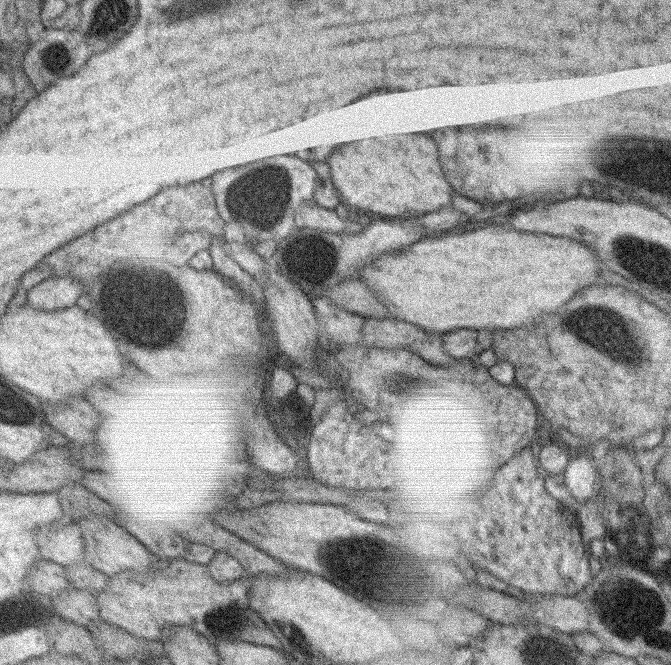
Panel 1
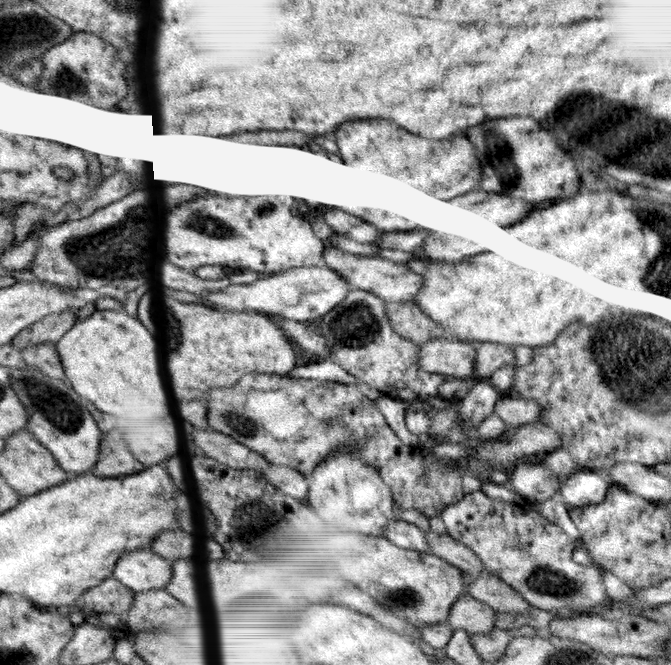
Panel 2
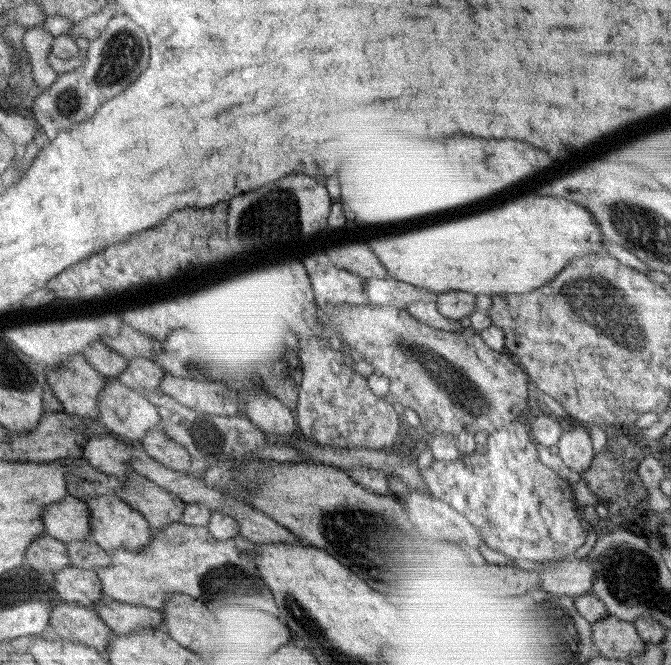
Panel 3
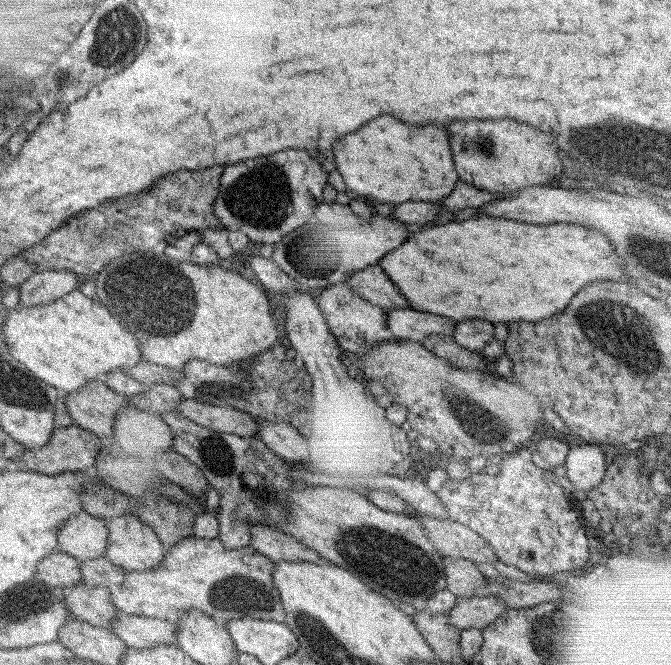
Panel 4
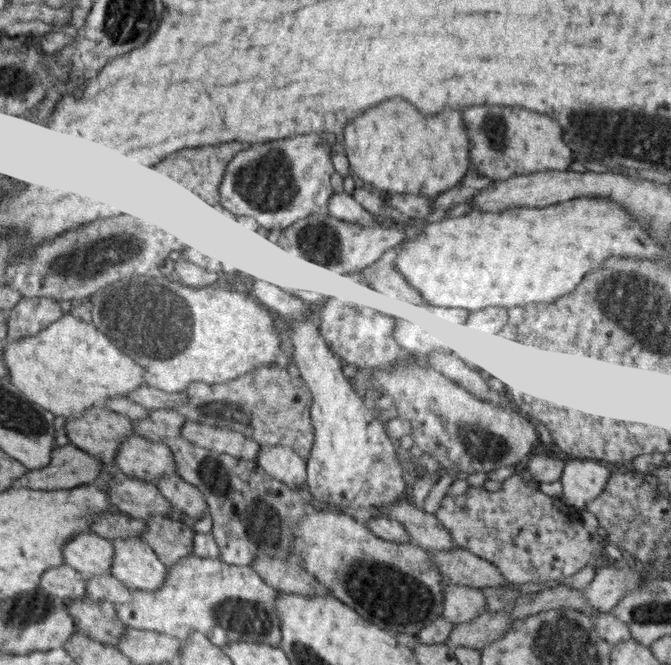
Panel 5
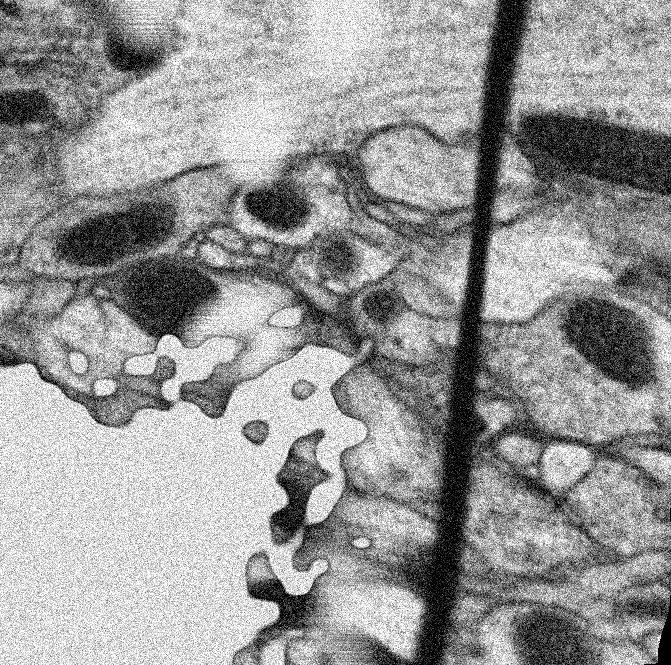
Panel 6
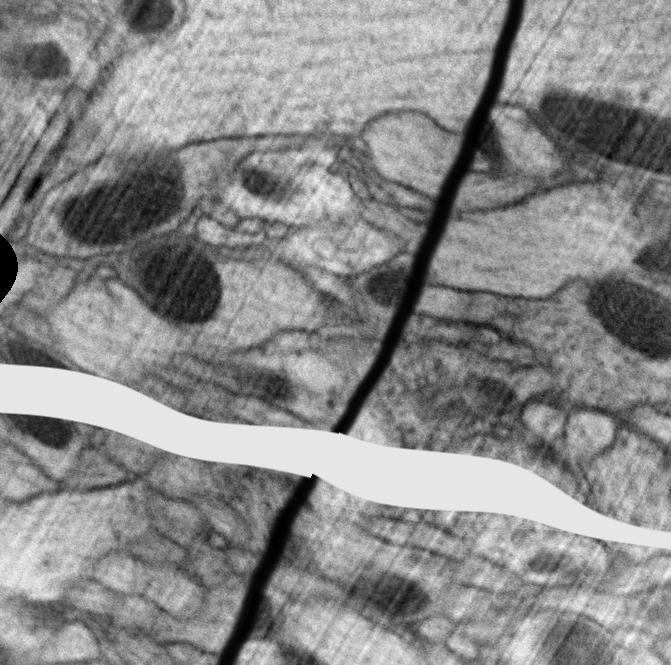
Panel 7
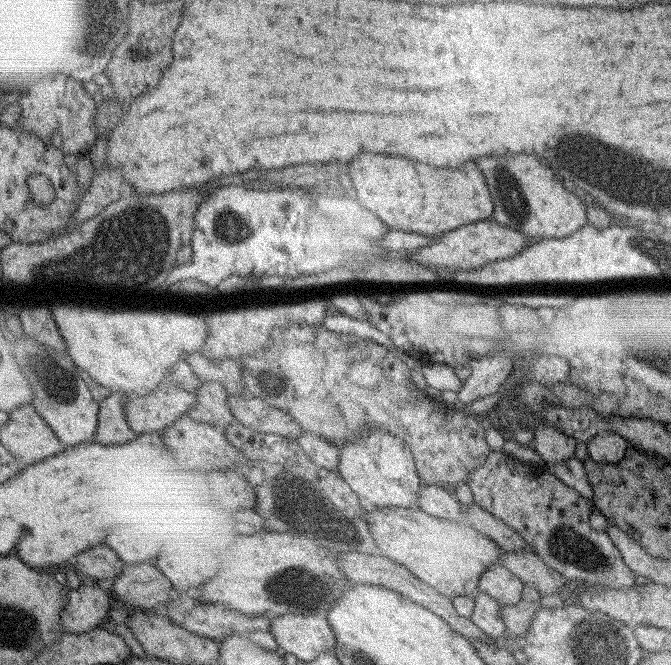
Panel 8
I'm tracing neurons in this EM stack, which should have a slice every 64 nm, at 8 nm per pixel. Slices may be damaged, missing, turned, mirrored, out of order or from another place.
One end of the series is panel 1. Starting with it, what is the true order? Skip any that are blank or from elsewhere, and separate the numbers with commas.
1, 3, 4, 5, 6, 7, 2, 8

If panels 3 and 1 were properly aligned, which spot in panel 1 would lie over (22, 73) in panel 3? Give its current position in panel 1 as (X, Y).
(12, 30)

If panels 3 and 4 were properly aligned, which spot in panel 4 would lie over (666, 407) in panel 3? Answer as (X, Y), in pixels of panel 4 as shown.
(670, 422)

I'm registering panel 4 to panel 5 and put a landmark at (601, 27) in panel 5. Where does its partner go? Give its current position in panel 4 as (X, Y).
(597, 37)

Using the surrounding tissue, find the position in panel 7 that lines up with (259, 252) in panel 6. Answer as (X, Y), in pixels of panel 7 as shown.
(253, 229)

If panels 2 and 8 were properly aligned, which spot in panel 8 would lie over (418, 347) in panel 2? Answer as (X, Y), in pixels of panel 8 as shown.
(436, 306)

